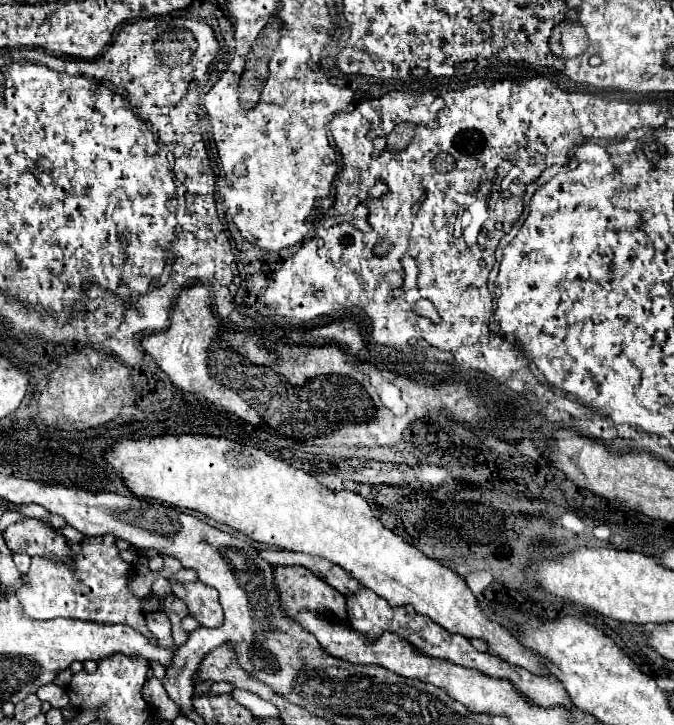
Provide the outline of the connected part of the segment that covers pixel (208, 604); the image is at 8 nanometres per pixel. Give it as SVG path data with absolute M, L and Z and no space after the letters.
M201 581L177 585L177 597L185 601L189 615L197 619L201 627L219 627L223 623L223 609L213 587L203 585Z

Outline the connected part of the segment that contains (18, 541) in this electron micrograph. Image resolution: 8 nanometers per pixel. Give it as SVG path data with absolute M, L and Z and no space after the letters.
M25 517L15 523L15 529L9 527L1 535L13 553L27 553L29 557L55 555L67 567L73 567L73 551L69 547L69 541L49 523Z

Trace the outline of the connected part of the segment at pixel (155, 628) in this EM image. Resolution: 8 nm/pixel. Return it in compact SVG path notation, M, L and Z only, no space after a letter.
M163 611L147 613L147 629L157 637L157 643L162 647L175 647L173 637L171 637L171 621Z

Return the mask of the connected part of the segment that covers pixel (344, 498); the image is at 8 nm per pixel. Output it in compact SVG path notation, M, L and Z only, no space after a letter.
M161 435L161 437L143 437L133 441L121 441L113 449L105 453L105 459L115 467L119 477L127 483L127 487L139 499L155 499L173 507L199 511L217 523L225 523L235 531L245 533L257 543L265 543L269 547L279 547L287 551L307 553L315 557L329 559L341 565L347 573L351 573L363 587L379 593L391 607L413 605L419 615L425 615L445 627L449 633L459 633L467 639L483 639L489 647L489 653L509 661L511 665L523 667L535 675L545 675L547 667L539 653L529 647L521 647L521 641L505 629L501 623L491 621L479 607L477 597L471 593L467 581L441 565L435 559L429 559L413 545L405 543L399 535L391 533L381 525L381 521L373 515L369 503L351 491L329 491L317 479L307 475L301 469L287 465L285 461L271 459L267 453L255 451L255 447L247 447L239 441L225 437L209 437L209 435Z

